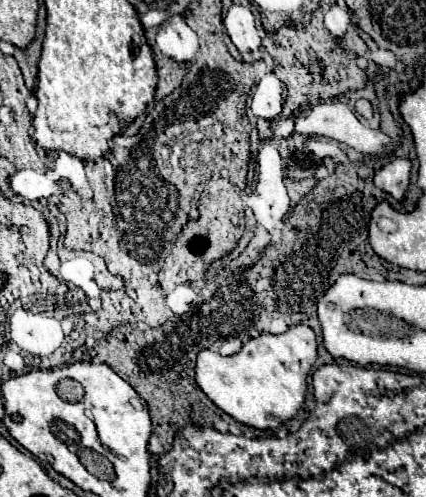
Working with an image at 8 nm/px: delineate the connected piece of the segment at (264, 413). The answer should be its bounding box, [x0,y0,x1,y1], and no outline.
[197,325,317,429]

